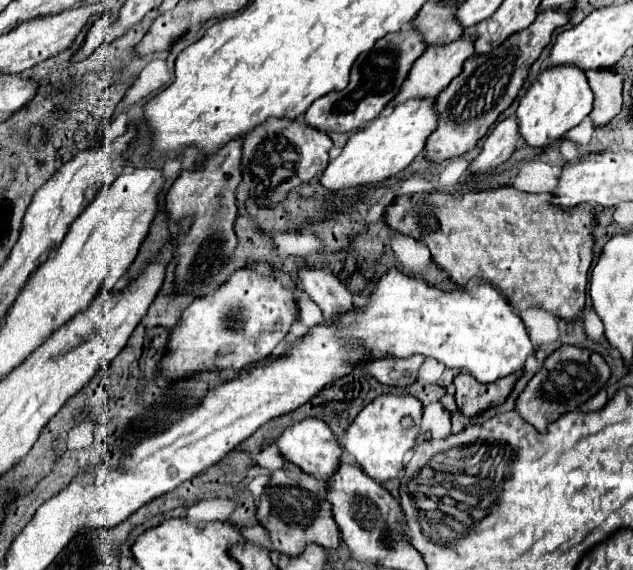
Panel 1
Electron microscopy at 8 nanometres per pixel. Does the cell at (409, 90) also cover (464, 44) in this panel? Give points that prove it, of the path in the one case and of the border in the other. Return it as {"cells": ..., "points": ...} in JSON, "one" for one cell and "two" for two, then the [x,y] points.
{"cells":"one","points":[[439,63],[455,58]]}

